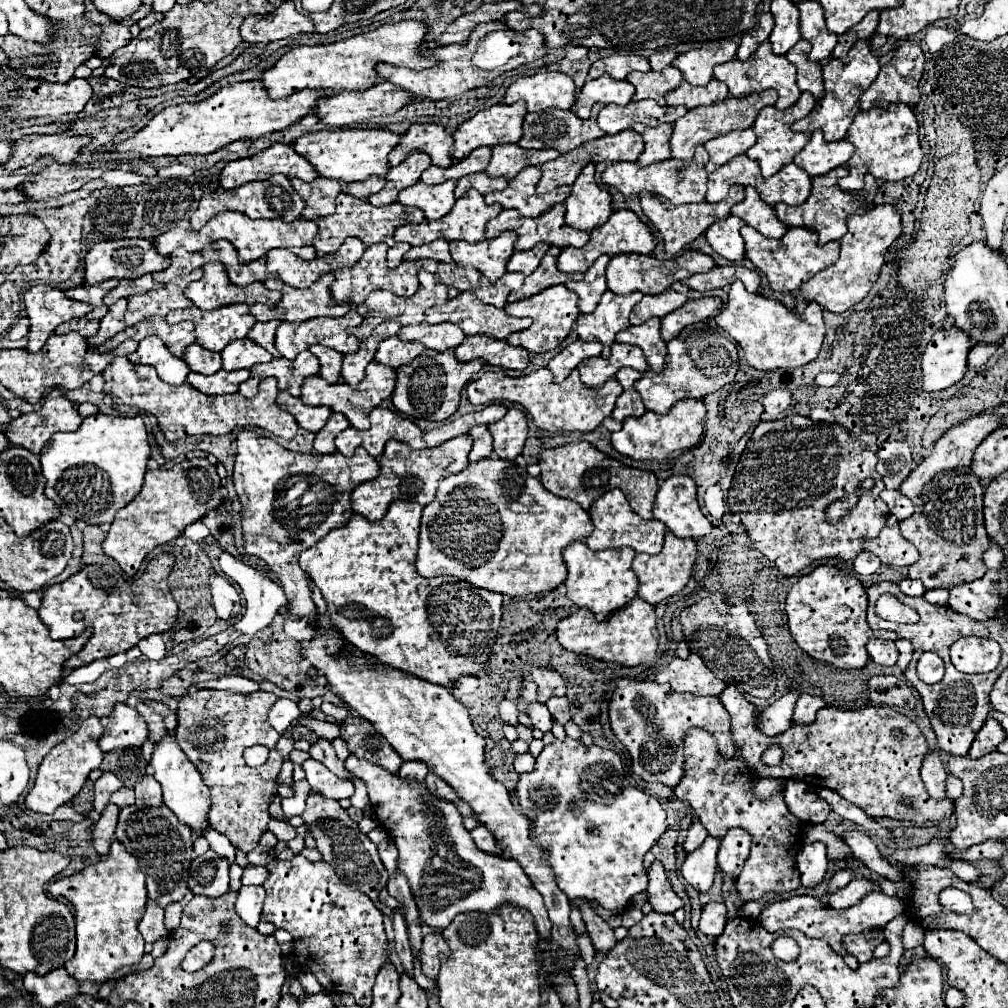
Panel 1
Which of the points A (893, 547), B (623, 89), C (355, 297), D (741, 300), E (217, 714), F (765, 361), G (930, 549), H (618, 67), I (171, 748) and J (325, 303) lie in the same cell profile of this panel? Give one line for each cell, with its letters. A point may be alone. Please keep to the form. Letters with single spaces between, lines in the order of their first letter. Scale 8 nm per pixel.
A
B
C
D F
E
G
H
I
J

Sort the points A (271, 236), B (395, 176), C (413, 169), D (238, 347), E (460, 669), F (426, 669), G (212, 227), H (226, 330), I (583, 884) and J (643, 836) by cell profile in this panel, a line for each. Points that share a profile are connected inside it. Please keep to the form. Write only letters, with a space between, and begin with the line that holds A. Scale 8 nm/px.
A G
B C
D
E F
H
I J

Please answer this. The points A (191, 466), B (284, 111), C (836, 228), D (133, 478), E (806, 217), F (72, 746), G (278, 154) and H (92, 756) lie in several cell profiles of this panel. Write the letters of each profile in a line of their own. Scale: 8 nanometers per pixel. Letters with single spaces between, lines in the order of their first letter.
A
B
C E
D
F H
G

